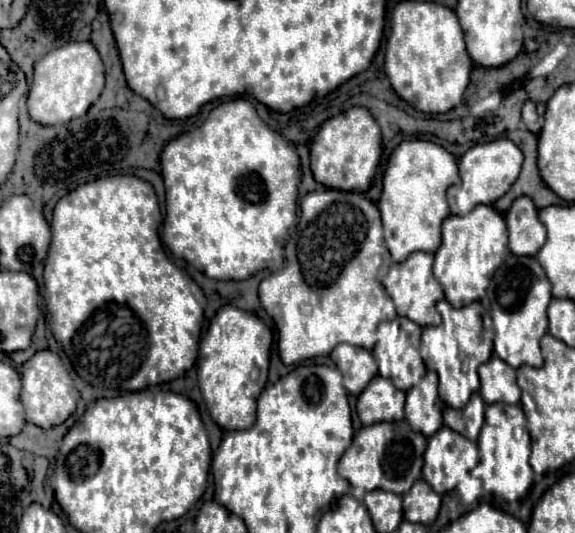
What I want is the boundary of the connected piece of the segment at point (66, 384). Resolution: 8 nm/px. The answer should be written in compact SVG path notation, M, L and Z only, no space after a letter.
M38 351L32 359L28 359L24 363L20 401L24 405L28 423L34 423L34 425L38 425L42 429L50 429L54 425L60 425L76 411L78 399L80 399L80 393L74 387L66 367L62 365L62 359L56 353Z

